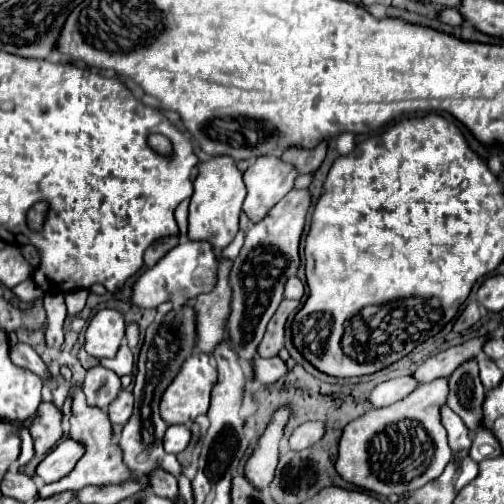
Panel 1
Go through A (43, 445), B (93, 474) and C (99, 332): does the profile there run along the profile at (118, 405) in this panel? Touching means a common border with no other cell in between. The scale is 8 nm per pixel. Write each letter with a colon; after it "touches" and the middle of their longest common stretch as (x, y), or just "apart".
A: apart
B: touches (109, 419)
C: apart

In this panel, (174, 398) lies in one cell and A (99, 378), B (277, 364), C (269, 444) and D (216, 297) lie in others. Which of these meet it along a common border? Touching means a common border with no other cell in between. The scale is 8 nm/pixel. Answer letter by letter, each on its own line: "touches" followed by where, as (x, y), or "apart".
A: apart
B: apart
C: apart
D: touches (204, 352)

